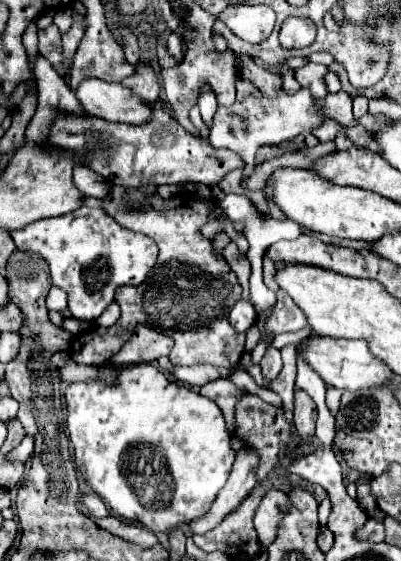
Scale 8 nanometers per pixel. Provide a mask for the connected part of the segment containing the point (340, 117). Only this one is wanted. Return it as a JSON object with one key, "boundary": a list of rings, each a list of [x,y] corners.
{"boundary":[[[343,90],[329,94],[325,98],[325,114],[329,118],[335,118],[337,122],[341,122],[345,128],[353,128],[359,122],[353,120],[353,112],[351,112],[351,96]]]}

